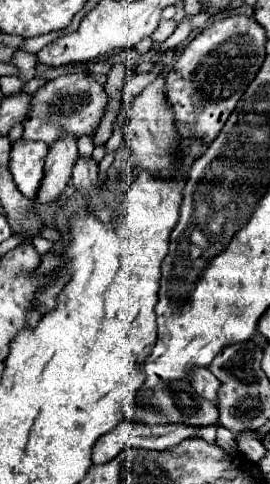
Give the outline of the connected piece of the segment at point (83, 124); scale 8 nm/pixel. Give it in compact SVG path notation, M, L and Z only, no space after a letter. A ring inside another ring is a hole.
M61 75L43 87L39 87L31 97L31 109L23 119L25 141L43 141L47 145L61 139L61 131L81 139L83 135L93 135L103 119L107 107L105 87L91 75ZM67 87L67 89L65 89Z

